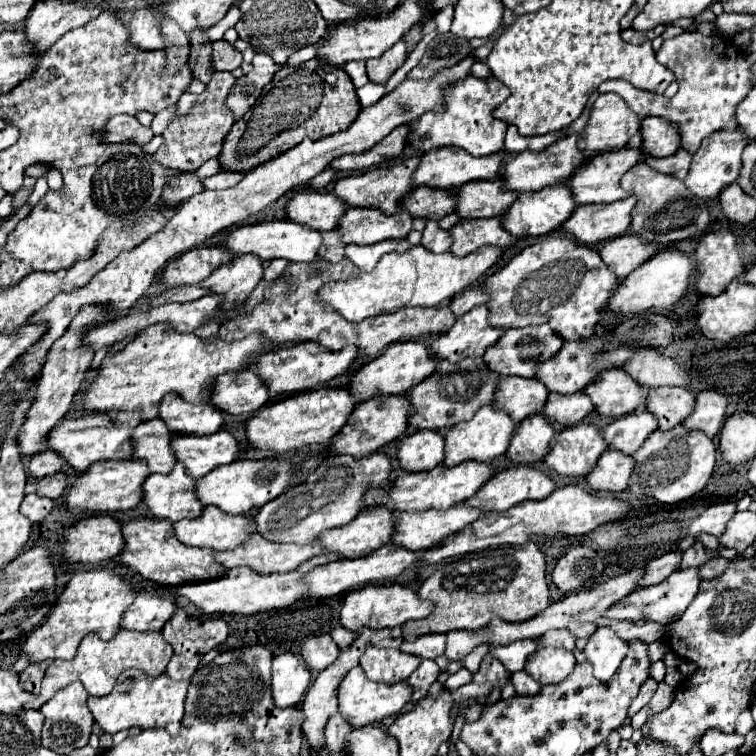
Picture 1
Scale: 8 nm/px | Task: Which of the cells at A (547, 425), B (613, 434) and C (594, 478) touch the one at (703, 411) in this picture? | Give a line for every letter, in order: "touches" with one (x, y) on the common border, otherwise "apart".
A: apart
B: apart
C: apart

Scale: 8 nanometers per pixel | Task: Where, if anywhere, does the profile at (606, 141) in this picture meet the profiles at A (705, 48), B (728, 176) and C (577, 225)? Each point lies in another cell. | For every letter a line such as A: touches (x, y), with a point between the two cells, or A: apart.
A: touches (632, 108)
B: apart
C: apart

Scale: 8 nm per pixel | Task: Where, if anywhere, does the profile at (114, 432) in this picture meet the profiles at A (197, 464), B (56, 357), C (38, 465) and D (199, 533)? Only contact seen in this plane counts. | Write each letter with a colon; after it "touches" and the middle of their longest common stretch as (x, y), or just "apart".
A: apart
B: touches (51, 430)
C: touches (57, 453)
D: apart

